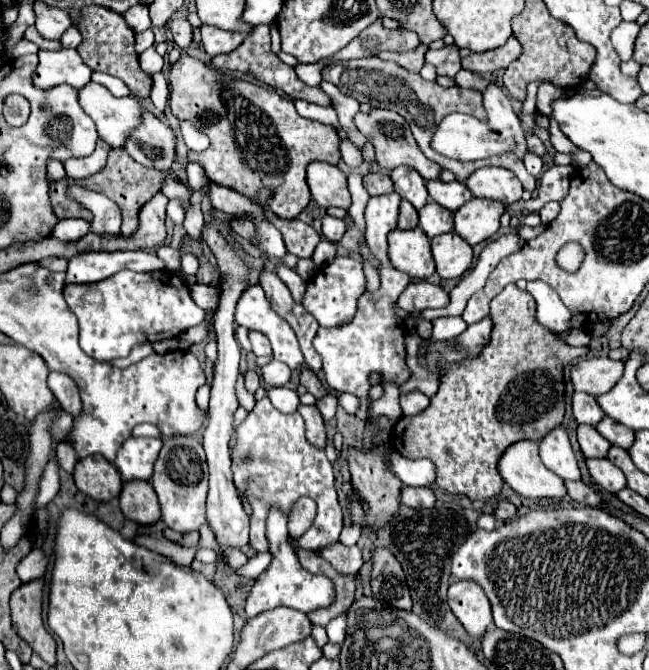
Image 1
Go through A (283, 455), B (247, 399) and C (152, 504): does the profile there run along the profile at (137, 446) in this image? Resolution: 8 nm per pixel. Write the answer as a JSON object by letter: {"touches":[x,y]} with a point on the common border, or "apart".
{"A":"apart","B":"apart","C":{"touches":[137,480]}}

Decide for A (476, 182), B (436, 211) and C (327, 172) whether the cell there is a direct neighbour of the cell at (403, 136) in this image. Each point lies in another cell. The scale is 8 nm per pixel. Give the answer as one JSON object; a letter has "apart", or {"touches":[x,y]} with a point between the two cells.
{"A":"apart","B":"apart","C":"apart"}

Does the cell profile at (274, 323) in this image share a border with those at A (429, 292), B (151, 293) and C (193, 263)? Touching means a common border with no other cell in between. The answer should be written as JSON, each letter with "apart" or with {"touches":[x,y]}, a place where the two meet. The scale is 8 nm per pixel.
{"A":"apart","B":"apart","C":"apart"}

